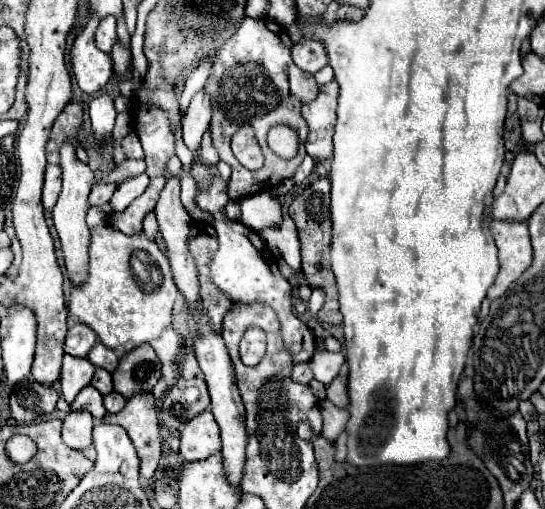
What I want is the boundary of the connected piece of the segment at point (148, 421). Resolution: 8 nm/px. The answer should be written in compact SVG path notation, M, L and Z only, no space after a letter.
M137 395L129 399L123 411L105 417L103 423L119 425L127 431L141 459L141 477L151 479L157 469L163 443L153 395Z

